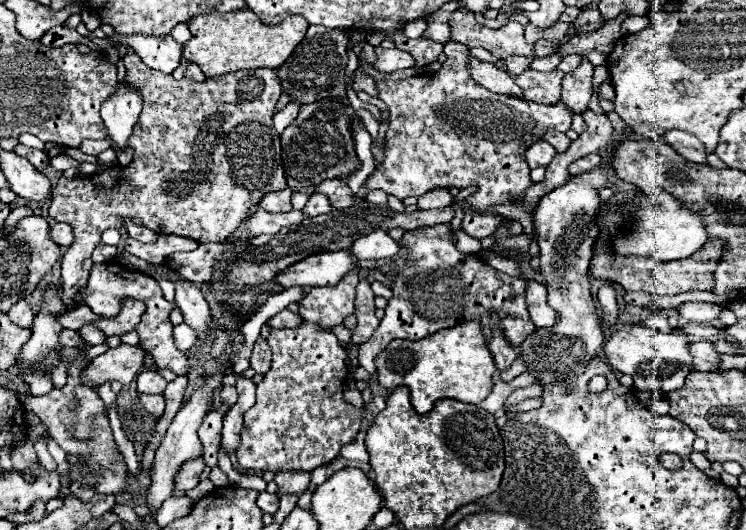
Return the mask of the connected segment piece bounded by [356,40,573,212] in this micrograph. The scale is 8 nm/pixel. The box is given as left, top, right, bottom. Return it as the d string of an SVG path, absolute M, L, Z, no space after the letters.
M450 40L444 46L444 54L448 58L436 74L418 74L404 78L400 82L394 80L376 82L380 90L378 98L386 102L386 106L390 108L390 128L386 132L386 158L376 168L376 172L368 176L364 186L356 192L358 198L366 198L366 194L376 188L404 200L406 196L418 198L432 188L478 186L478 190L466 198L466 204L476 212L492 212L494 206L520 200L524 192L534 184L530 180L530 166L525 160L524 148L532 144L532 140L542 138L546 130L568 132L571 128L573 114L564 108L562 102L554 106L544 106L504 94L492 94L490 90L480 86L472 78L468 68L470 62L468 46Z

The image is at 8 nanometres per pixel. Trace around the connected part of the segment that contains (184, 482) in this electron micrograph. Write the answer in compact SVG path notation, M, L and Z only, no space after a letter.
M202 456L184 462L184 468L180 470L180 476L176 478L176 488L178 490L196 488L196 484L200 482L200 474L202 474L204 468L206 468L206 464L204 464L204 458Z

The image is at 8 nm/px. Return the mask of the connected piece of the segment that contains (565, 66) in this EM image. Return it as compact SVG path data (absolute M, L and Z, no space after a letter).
M578 54L564 56L562 62L558 64L558 70L562 70L562 72L574 72L580 66L580 62L582 62L582 56L578 56Z

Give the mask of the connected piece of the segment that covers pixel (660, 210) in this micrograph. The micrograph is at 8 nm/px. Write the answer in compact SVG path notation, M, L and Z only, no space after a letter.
M660 192L656 198L646 198L636 208L634 224L628 232L612 240L612 248L622 256L652 256L656 260L680 260L692 256L708 240L704 222L672 194Z

